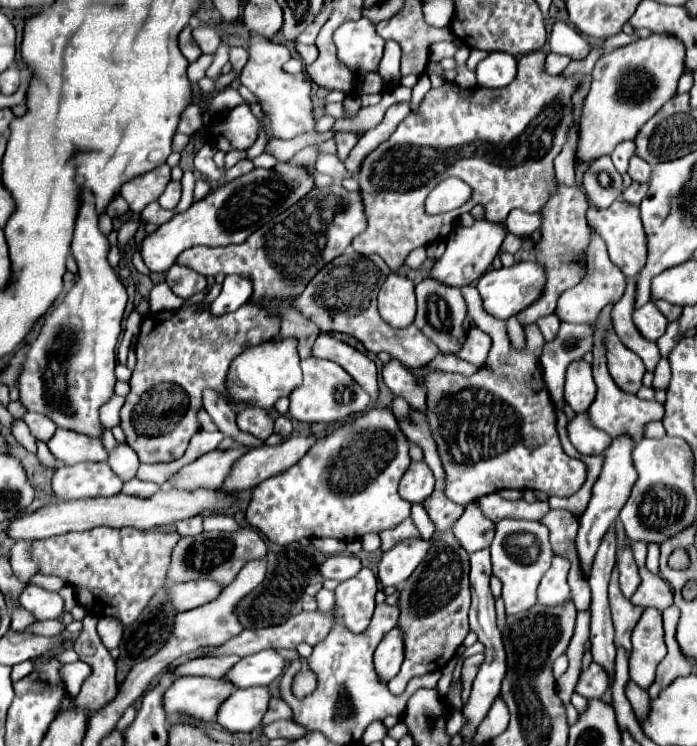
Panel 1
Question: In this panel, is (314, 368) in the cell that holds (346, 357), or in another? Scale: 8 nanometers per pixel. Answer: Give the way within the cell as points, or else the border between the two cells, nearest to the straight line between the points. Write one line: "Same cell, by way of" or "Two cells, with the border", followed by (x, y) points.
Two cells, with the border (312, 356), (321, 359), (326, 359), (332, 361), (333, 363), (337, 363), (337, 365), (340, 365), (371, 396), (371, 399), (374, 402)

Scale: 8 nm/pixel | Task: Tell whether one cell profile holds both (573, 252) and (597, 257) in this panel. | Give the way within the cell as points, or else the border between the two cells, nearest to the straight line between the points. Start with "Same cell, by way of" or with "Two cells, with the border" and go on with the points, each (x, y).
Two cells, with the border (555, 312), (559, 297), (567, 289), (572, 289), (575, 285), (578, 285), (585, 276), (585, 256), (592, 241), (592, 232)

